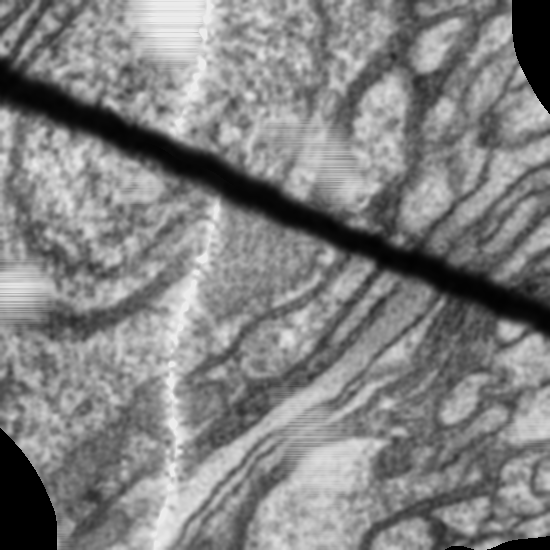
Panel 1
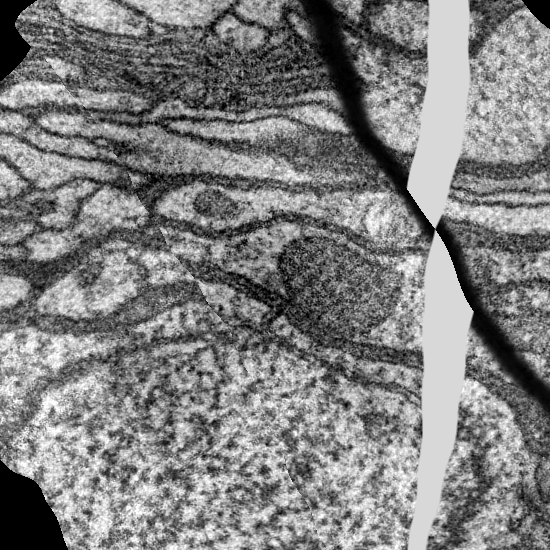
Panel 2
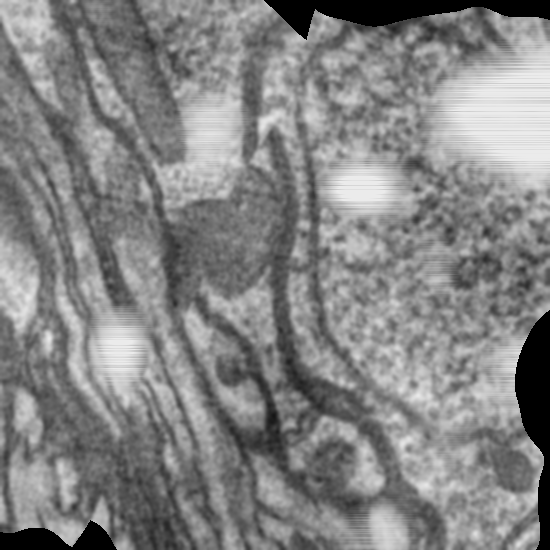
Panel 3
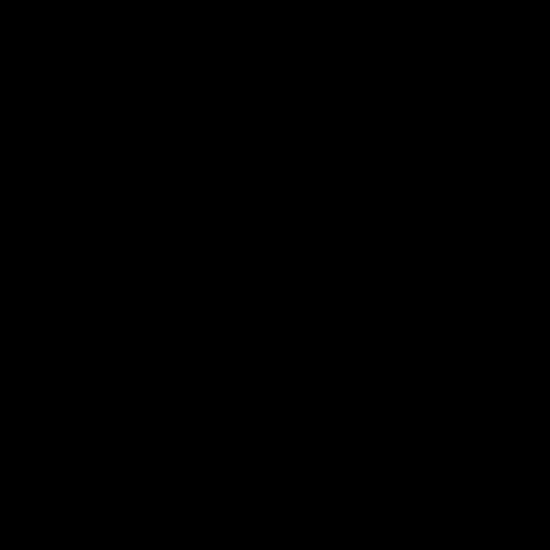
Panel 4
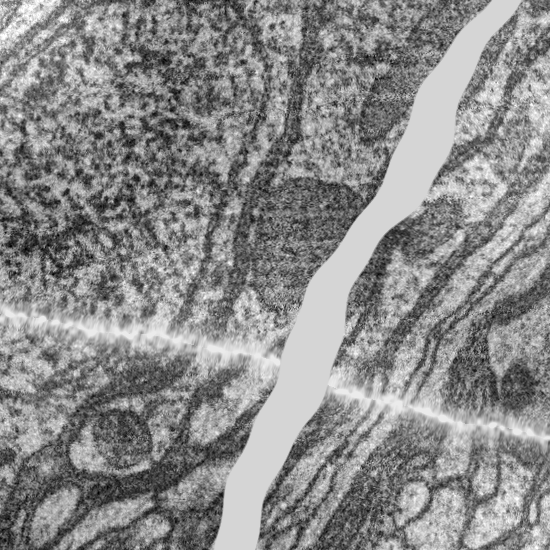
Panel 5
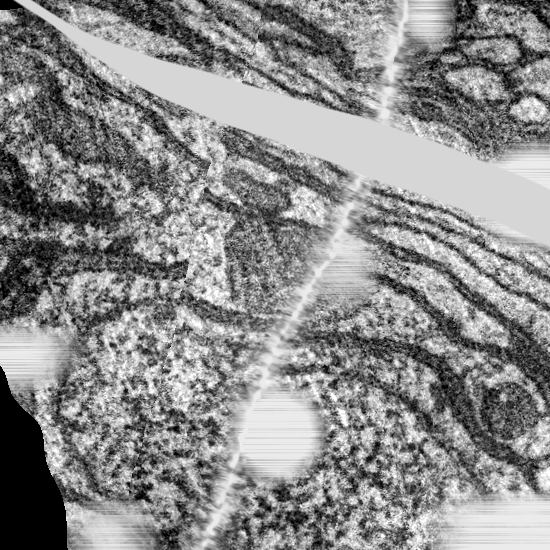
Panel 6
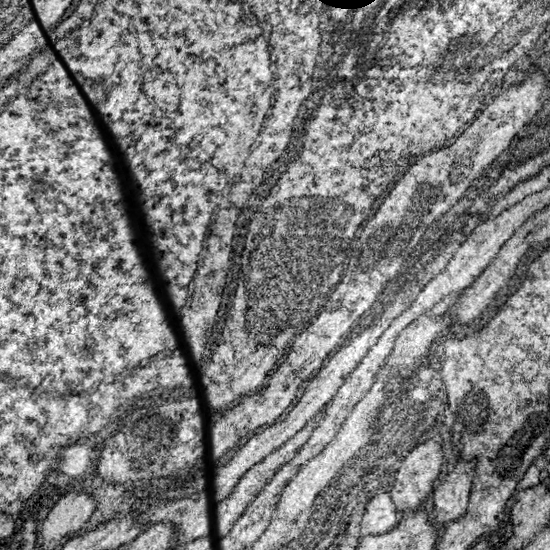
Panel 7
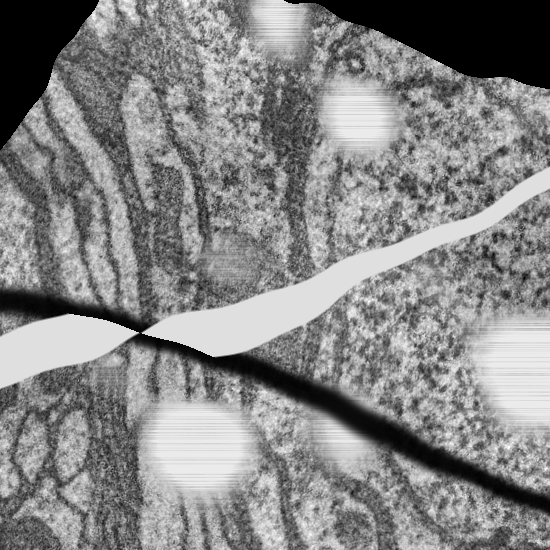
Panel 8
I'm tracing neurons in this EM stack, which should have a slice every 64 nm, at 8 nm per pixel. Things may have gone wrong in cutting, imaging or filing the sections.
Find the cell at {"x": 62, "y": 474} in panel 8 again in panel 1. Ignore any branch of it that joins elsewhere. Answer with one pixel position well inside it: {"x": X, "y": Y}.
{"x": 460, "y": 402}

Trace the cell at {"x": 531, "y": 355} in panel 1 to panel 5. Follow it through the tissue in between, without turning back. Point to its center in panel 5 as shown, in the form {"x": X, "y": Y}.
{"x": 436, "y": 536}

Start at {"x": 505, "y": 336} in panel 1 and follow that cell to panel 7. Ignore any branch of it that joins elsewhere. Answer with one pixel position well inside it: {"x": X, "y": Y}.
{"x": 380, "y": 518}

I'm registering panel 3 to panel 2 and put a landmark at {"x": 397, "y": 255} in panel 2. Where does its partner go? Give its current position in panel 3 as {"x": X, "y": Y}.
{"x": 170, "y": 223}

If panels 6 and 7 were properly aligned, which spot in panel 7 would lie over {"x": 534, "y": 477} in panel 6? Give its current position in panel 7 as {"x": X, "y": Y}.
{"x": 80, "y": 444}

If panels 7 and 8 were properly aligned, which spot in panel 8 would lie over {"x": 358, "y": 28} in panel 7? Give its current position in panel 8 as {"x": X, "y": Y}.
{"x": 299, "y": 64}

